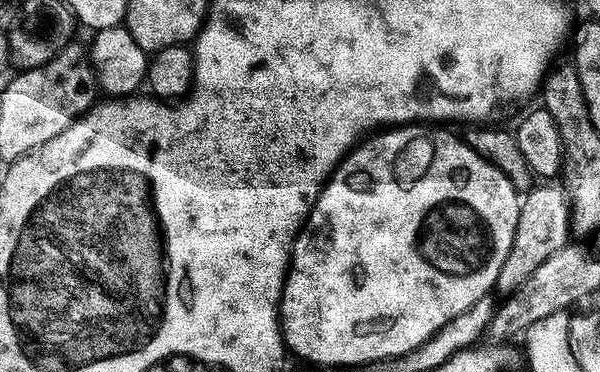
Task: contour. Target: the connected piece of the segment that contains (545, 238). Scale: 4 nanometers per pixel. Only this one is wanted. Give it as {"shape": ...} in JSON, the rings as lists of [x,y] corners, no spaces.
{"shape":[[[543,182],[540,188],[532,190],[528,196],[522,197],[519,205],[519,217],[517,218],[517,230],[513,234],[513,246],[509,246],[509,254],[505,254],[505,266],[501,266],[501,274],[497,278],[495,288],[503,290],[505,294],[516,292],[524,282],[549,258],[549,254],[557,254],[569,242],[569,233],[571,232],[571,201],[568,193],[562,187],[559,188],[555,182]]]}

